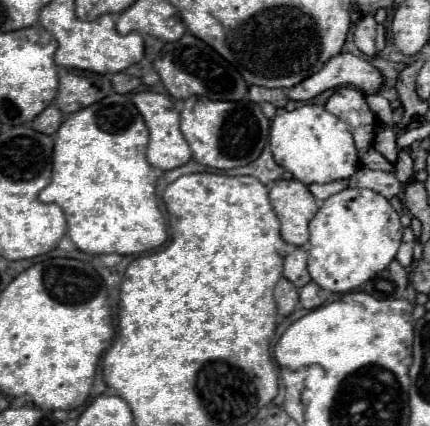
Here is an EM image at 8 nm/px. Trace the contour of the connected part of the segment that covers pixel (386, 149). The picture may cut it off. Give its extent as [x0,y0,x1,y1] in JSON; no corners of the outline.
[372,121,398,163]

